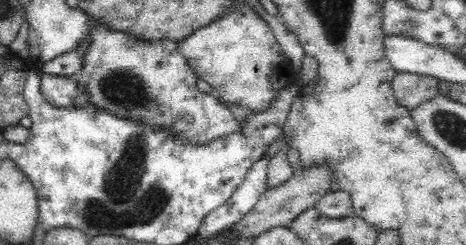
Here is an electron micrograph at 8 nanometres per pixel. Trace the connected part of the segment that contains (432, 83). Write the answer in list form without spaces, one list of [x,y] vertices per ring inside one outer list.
[[[400,72],[392,79],[392,91],[400,105],[412,110],[440,95],[439,81],[435,77]]]

